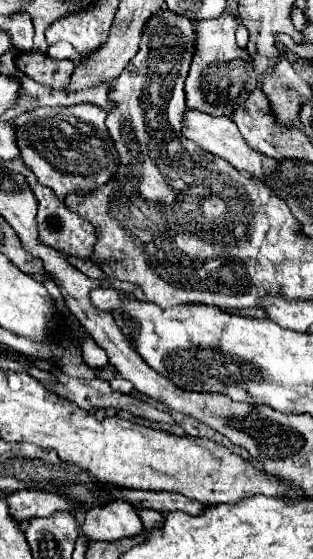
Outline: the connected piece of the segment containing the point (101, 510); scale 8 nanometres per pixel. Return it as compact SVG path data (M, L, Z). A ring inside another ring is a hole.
M110 500L104 506L86 510L80 528L88 540L108 540L108 542L126 536L138 536L140 532L144 532L136 508L124 500Z

